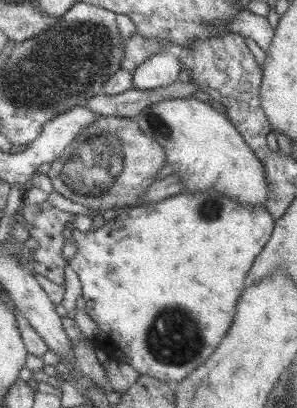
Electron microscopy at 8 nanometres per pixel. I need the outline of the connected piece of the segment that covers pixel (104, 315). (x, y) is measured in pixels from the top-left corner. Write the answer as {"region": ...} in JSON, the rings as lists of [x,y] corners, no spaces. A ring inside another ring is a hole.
{"region":[[[214,191],[204,193],[182,192],[166,197],[155,204],[135,205],[134,207],[123,206],[120,214],[115,219],[108,220],[100,228],[91,228],[88,232],[84,232],[87,234],[74,236],[73,241],[76,252],[74,252],[72,259],[67,262],[67,265],[76,273],[80,281],[82,287],[81,297],[84,299],[83,310],[96,323],[99,330],[96,345],[103,345],[112,360],[130,365],[139,375],[169,385],[180,382],[188,372],[200,366],[208,359],[208,356],[211,356],[220,340],[224,337],[228,325],[232,323],[232,313],[234,313],[234,307],[236,307],[234,304],[236,304],[238,296],[242,293],[242,286],[247,284],[246,277],[250,266],[252,266],[256,256],[268,241],[274,222],[275,220],[261,206],[240,205]]]}

